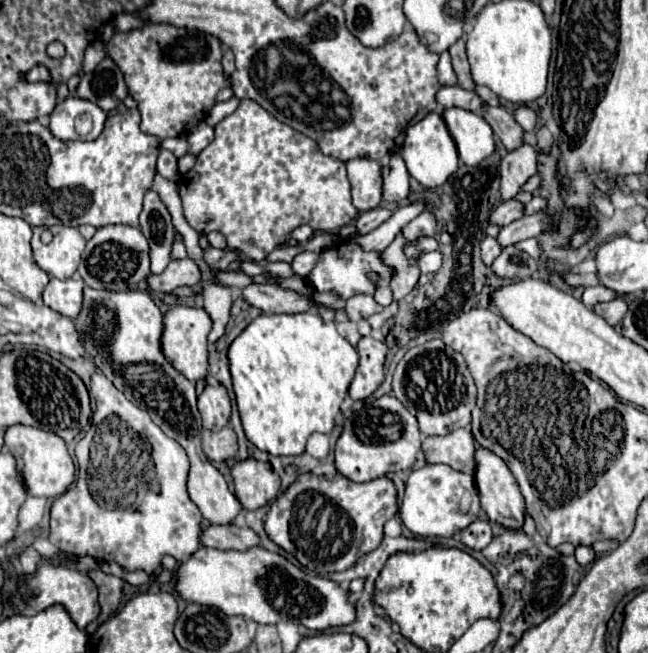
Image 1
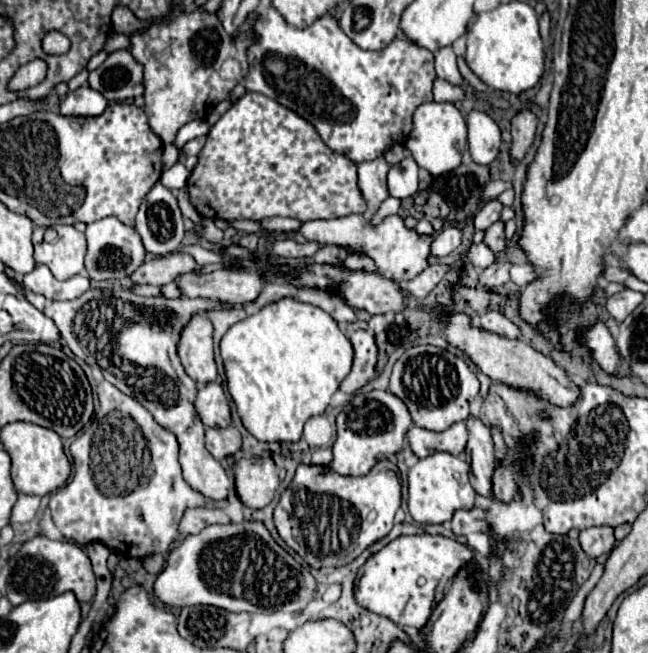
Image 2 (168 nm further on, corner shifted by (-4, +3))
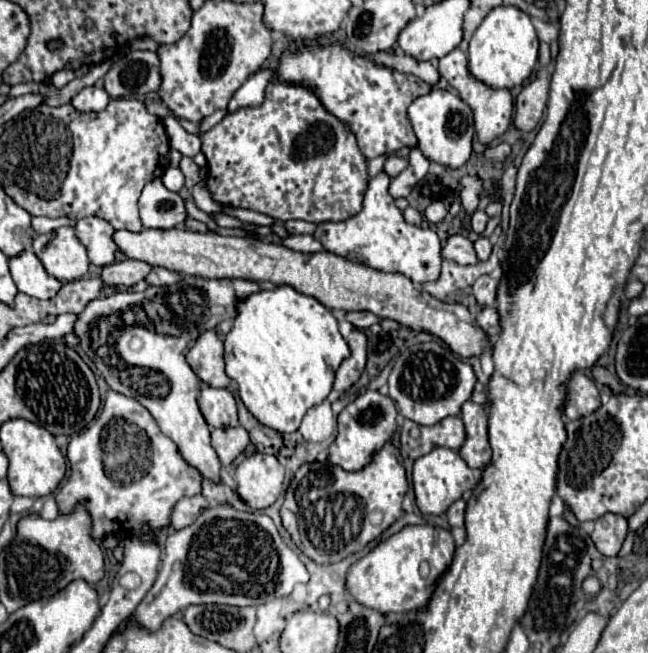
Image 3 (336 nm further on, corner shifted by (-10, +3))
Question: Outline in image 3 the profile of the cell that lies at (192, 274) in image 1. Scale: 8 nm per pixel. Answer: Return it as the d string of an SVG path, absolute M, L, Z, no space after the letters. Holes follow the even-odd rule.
M122 260L106 266L102 270L102 280L108 284L126 284L132 286L152 272L152 264L138 262L138 260Z

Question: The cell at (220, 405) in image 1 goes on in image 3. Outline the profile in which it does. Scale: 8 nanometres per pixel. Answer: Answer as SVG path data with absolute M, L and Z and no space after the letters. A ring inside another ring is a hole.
M202 386L198 406L200 406L200 412L206 418L208 426L212 426L212 428L238 426L236 400L228 388Z

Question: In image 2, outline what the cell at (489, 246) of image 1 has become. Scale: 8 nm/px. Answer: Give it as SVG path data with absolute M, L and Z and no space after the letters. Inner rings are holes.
M472 244L468 248L468 260L476 266L476 268L488 268L494 262L494 252L484 244Z

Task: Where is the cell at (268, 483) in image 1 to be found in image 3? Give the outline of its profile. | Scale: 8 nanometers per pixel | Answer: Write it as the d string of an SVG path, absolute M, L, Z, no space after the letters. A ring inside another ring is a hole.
M256 452L240 462L234 478L242 500L252 510L262 510L272 506L280 496L284 486L284 468L274 456Z

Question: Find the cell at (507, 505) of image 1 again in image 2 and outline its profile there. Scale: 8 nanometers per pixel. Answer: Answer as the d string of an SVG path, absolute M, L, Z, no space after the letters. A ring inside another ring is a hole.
M468 416L466 426L468 426L466 456L472 468L472 488L482 496L492 498L492 472L498 464L498 456L494 454L490 428L476 416Z

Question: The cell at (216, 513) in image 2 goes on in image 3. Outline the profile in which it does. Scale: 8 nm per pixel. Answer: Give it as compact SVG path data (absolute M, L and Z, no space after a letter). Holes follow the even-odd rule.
M194 496L194 498L182 498L182 502L178 502L178 506L174 506L172 510L172 528L174 530L182 530L186 526L190 526L202 510L210 508L210 502L204 496Z

